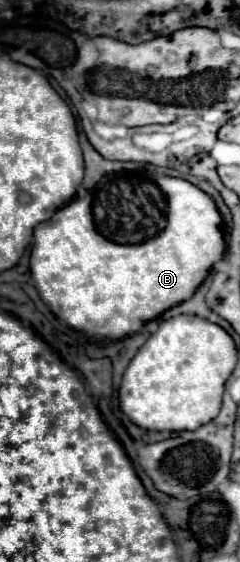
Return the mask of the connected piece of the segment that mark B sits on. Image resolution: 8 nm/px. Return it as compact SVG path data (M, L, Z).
M116 171L116 173L106 173L104 177L100 177L96 187L86 191L86 197L76 197L66 207L58 209L52 215L52 219L48 219L46 223L40 223L34 229L34 243L32 243L32 253L30 253L30 273L32 273L34 285L42 297L42 301L70 329L82 331L88 337L88 341L94 341L94 343L98 343L98 341L120 341L128 335L140 333L148 321L154 321L166 309L190 299L192 293L196 291L196 287L208 275L210 267L222 257L222 253L224 253L222 217L220 217L214 201L204 191L200 191L196 185L192 185L184 179L174 179L174 177L164 177L164 175L132 173L132 171Z

